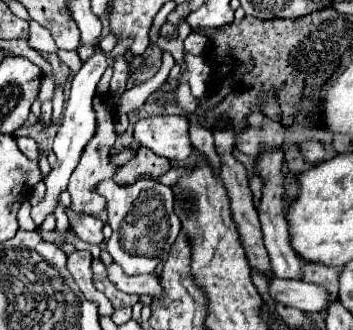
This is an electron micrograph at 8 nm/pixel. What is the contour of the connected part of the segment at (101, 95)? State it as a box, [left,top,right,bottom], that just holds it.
[67,69,119,215]

